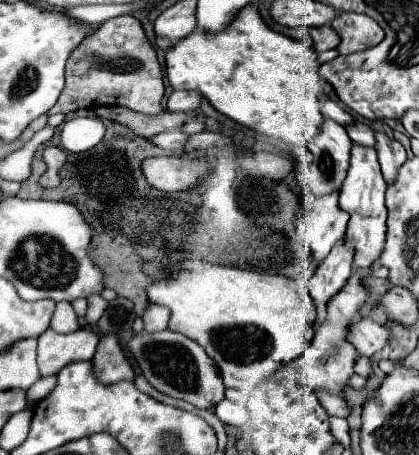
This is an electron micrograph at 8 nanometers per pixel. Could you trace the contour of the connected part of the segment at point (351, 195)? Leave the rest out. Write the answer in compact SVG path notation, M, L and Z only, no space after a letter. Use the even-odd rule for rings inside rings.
M353 144L347 178L339 190L339 206L343 206L343 210L347 210L351 214L345 238L347 238L347 244L355 246L353 268L373 266L383 252L385 232L387 232L387 226L385 226L385 220L387 220L385 188L387 188L387 184L383 182L383 176L379 170L377 150L361 146L361 144Z

